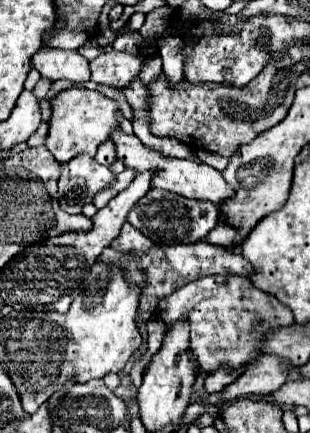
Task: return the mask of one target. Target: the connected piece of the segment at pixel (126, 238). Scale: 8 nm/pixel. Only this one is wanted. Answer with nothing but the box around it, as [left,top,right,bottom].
[111,222,153,252]

